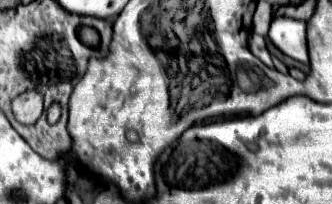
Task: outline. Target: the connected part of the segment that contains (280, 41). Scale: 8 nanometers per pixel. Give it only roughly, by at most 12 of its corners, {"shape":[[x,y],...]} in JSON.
{"shape":[[276,17],[270,41],[288,57],[308,63],[304,21]]}

